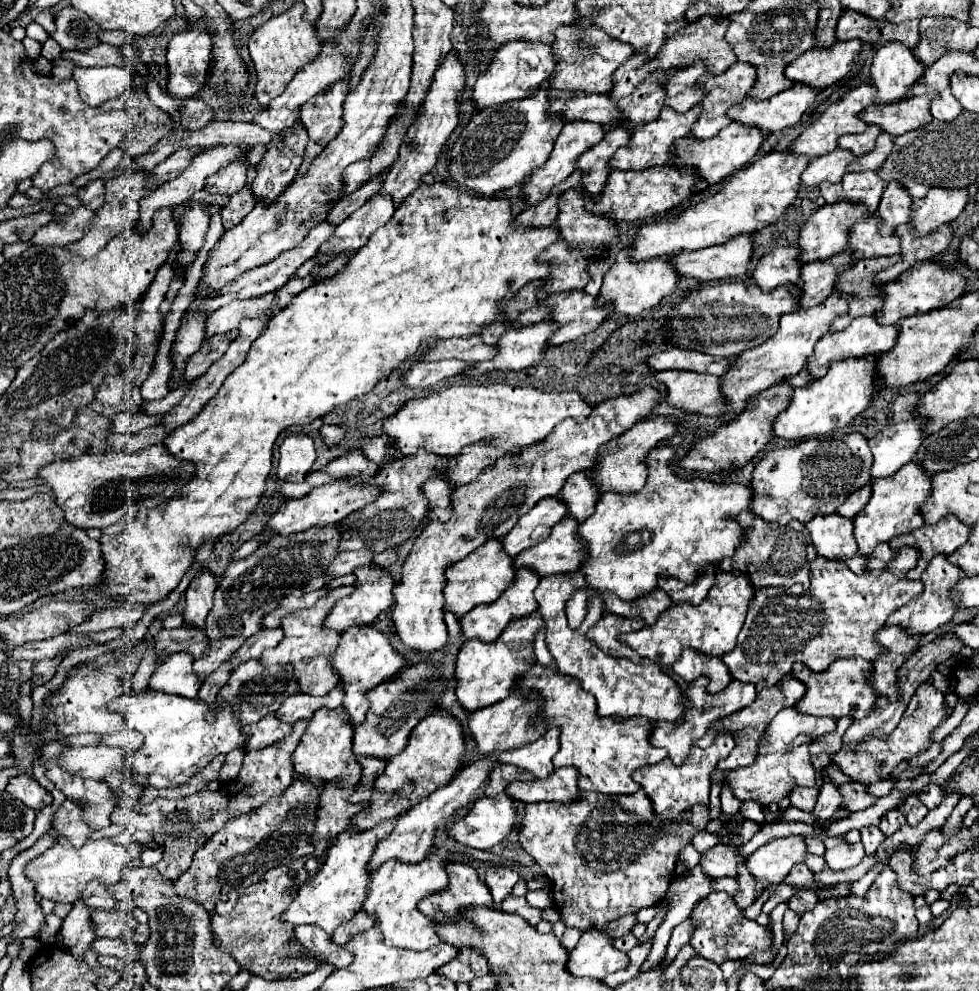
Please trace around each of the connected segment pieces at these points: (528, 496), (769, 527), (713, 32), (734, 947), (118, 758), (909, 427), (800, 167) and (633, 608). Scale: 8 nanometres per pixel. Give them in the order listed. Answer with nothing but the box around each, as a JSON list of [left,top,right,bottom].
[[392,387,660,653],[720,511,816,589],[638,15,736,75],[690,893,772,965],[62,747,124,779],[868,419,926,479],[630,151,810,261],[602,589,672,625]]

